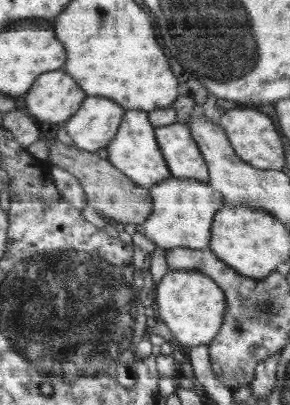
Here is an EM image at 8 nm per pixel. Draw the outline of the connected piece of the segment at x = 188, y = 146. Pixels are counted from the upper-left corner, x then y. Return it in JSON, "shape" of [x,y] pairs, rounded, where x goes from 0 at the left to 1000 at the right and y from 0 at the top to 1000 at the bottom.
{"shape":[[[600,301],[534,314],[534,336],[562,385],[576,393],[590,437],[717,452],[714,400],[641,306]]]}

